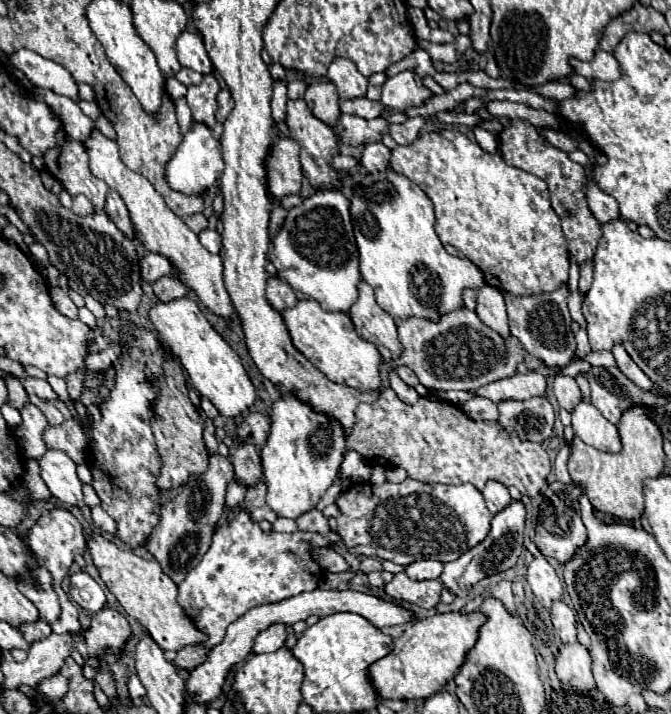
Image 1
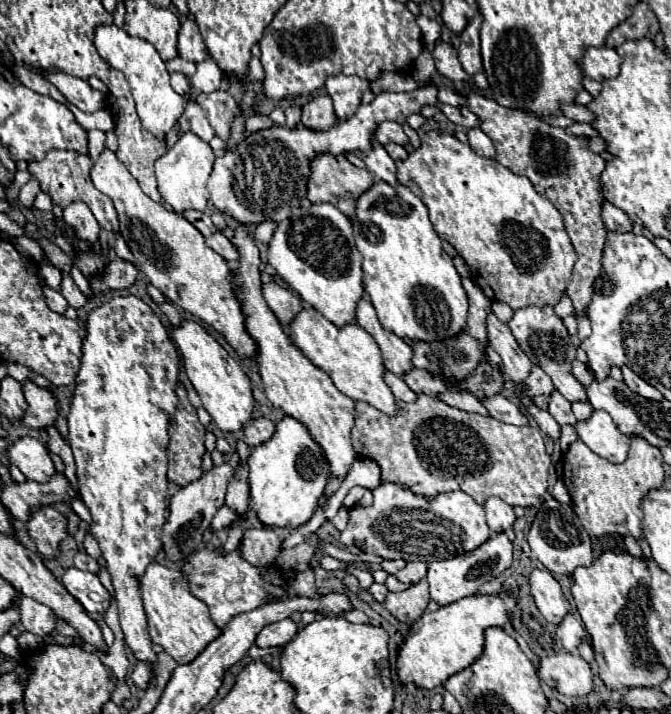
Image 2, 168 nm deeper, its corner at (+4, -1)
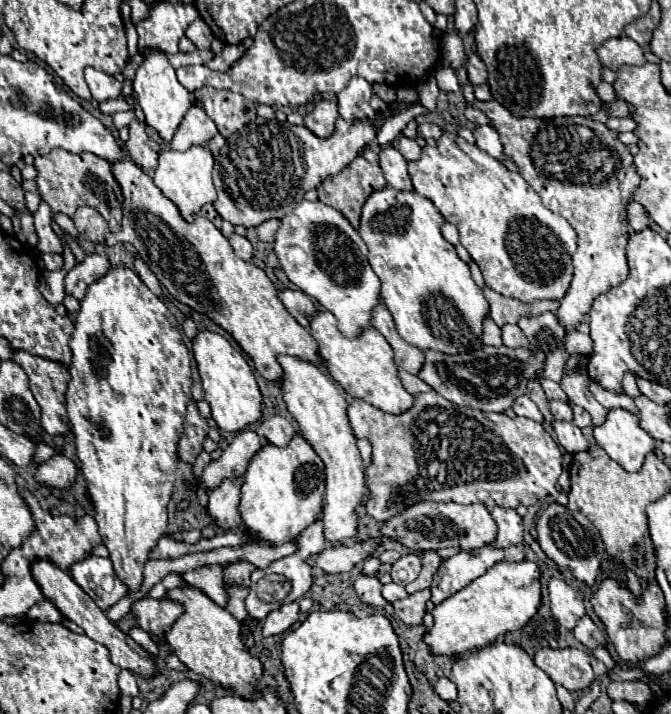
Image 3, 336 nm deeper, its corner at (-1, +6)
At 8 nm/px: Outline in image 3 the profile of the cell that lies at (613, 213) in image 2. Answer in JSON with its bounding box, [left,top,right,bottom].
[626,202,650,232]

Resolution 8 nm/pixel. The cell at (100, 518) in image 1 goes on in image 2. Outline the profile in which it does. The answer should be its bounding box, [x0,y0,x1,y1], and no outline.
[67,499,91,523]

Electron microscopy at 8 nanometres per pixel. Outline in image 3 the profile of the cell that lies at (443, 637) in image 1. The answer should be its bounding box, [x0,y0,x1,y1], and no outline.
[424,562,540,656]

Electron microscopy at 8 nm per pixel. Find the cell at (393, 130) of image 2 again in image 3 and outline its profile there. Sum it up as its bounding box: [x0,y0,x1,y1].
[417,122,442,140]

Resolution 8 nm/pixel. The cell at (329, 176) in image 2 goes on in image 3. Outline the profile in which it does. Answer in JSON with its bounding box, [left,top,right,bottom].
[316,156,386,228]

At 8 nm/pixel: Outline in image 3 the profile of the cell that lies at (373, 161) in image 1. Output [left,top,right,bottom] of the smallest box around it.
[380,144,412,190]

